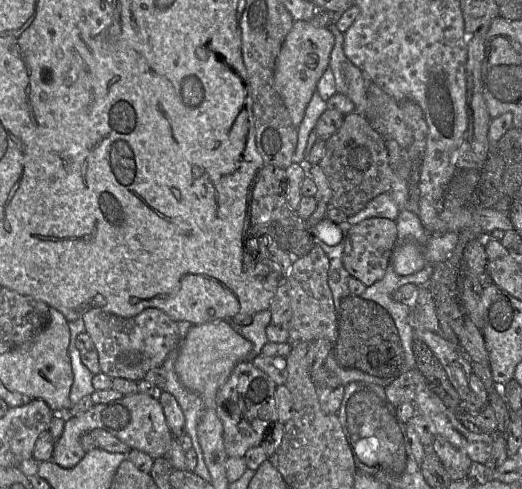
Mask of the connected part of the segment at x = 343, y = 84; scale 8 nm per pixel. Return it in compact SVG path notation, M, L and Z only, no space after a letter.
M333 22L328 30L334 35L335 43L330 55L329 68L331 69L337 93L347 96L355 106L355 111L364 115L367 107L367 90L369 80L363 72L355 66L345 55L343 50L344 33Z

